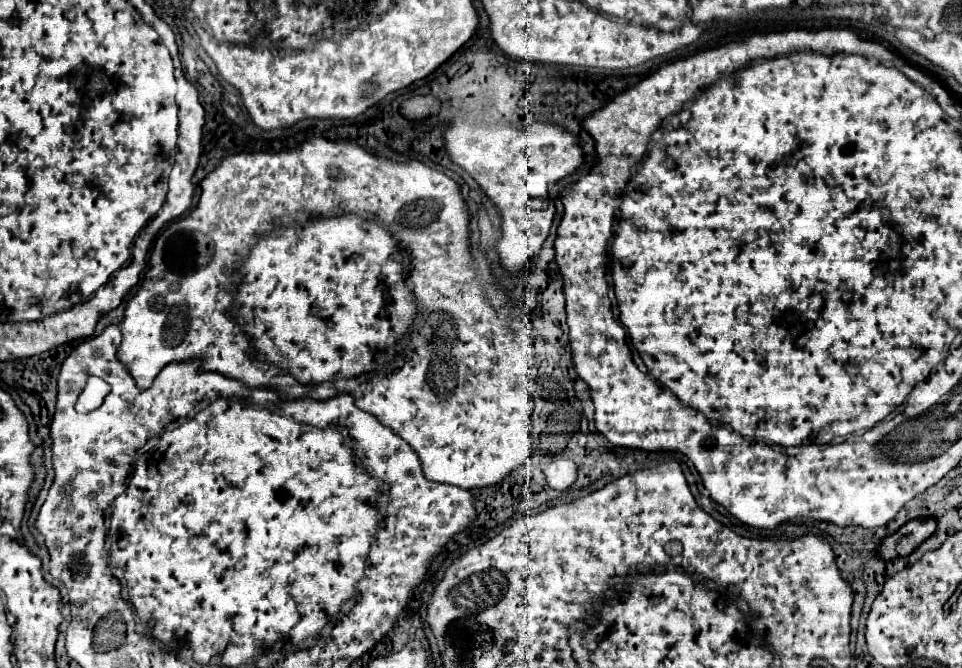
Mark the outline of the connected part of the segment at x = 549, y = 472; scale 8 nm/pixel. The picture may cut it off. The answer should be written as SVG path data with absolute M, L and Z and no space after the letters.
M554 460L544 468L544 474L546 474L548 486L564 492L574 486L578 478L578 466L572 460Z

